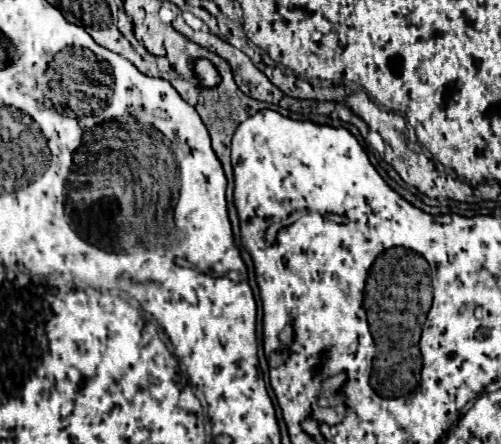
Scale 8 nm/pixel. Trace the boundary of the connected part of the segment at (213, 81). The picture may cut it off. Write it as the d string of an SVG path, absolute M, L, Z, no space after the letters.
M200 57L200 59L196 59L194 63L192 63L192 71L194 71L194 77L198 79L198 85L200 85L200 89L212 89L212 87L218 87L220 85L220 73L218 73L218 69L212 65L212 61L210 59L204 59L204 57Z

